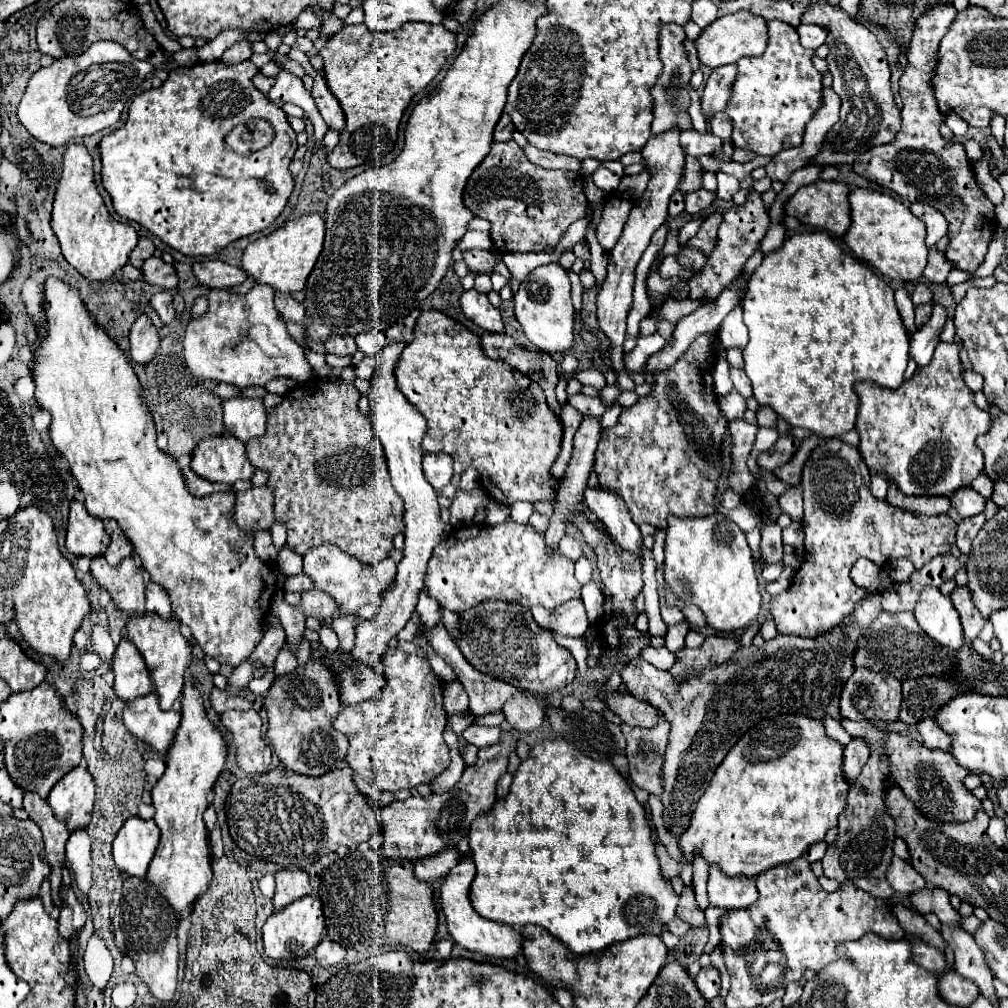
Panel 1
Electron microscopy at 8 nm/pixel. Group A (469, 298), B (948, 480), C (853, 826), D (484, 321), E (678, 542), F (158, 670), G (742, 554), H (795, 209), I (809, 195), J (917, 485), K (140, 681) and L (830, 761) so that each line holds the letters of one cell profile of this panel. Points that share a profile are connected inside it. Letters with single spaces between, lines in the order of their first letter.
A D
B J
C
E G
F
H I
K
L

